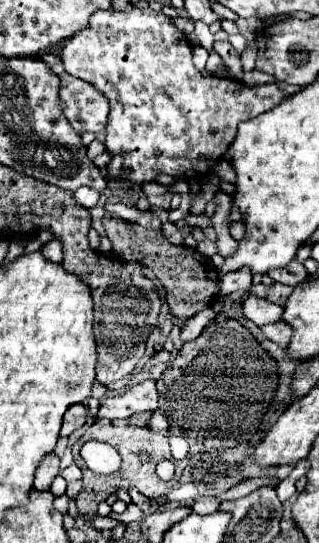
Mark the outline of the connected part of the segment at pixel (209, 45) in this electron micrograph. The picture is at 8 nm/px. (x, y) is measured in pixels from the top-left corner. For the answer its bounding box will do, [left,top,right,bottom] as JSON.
[194,21,216,52]

